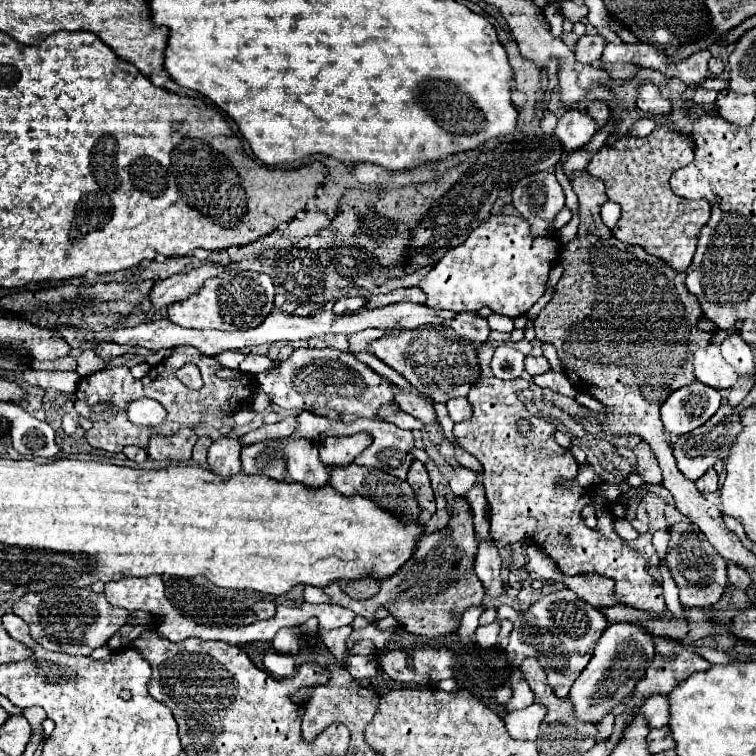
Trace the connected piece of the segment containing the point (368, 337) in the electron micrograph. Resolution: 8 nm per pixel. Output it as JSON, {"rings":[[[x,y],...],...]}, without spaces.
{"rings":[[[367,328],[367,330],[361,330],[357,334],[351,334],[349,336],[349,350],[351,352],[363,352],[363,350],[367,350],[367,344],[377,340],[379,336],[381,336],[379,328]]]}

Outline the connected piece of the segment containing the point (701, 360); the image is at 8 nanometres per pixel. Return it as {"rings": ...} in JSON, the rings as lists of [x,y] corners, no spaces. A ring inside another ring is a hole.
{"rings":[[[715,344],[697,350],[693,364],[695,364],[695,378],[721,392],[729,390],[729,386],[733,386],[733,382],[737,382],[739,378],[737,372],[725,362],[719,346]]]}

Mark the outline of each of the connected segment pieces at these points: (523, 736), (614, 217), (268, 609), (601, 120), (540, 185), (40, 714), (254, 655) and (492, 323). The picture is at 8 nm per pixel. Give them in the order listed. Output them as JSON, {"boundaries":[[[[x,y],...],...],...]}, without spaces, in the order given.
{"boundaries":[[[[531,704],[521,712],[509,712],[503,722],[513,740],[535,740],[543,716],[545,708],[541,704]]],[[[605,202],[603,208],[601,208],[601,216],[603,216],[603,222],[609,228],[613,228],[615,222],[619,222],[619,218],[621,218],[621,208],[617,204],[613,204],[613,202]]],[[[263,600],[263,602],[257,602],[257,606],[253,606],[255,614],[265,620],[265,618],[273,618],[275,616],[275,604],[269,602],[269,600]]],[[[599,100],[589,102],[589,104],[587,104],[587,112],[589,112],[589,116],[595,120],[597,130],[601,130],[603,126],[607,126],[607,122],[611,120],[611,110],[609,110],[609,106],[607,106],[605,102],[599,102]]],[[[553,170],[519,180],[513,186],[513,206],[529,222],[533,236],[559,234],[559,230],[553,226],[553,218],[565,206],[565,196]]],[[[31,706],[31,708],[25,708],[25,710],[23,710],[23,716],[29,720],[33,732],[35,732],[35,734],[41,734],[41,724],[43,724],[43,720],[47,718],[45,710],[39,708],[39,706]]],[[[255,642],[255,644],[247,646],[247,652],[249,652],[251,660],[253,660],[259,668],[263,668],[263,654],[267,652],[267,642]]],[[[492,313],[487,321],[491,331],[510,333],[514,329],[514,319],[508,316]]]]}

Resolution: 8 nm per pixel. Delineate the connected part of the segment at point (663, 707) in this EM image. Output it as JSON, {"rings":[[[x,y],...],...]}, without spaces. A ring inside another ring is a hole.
{"rings":[[[667,696],[647,698],[645,704],[639,708],[639,714],[647,720],[649,728],[663,728],[663,726],[667,726],[667,722],[669,722]]]}

